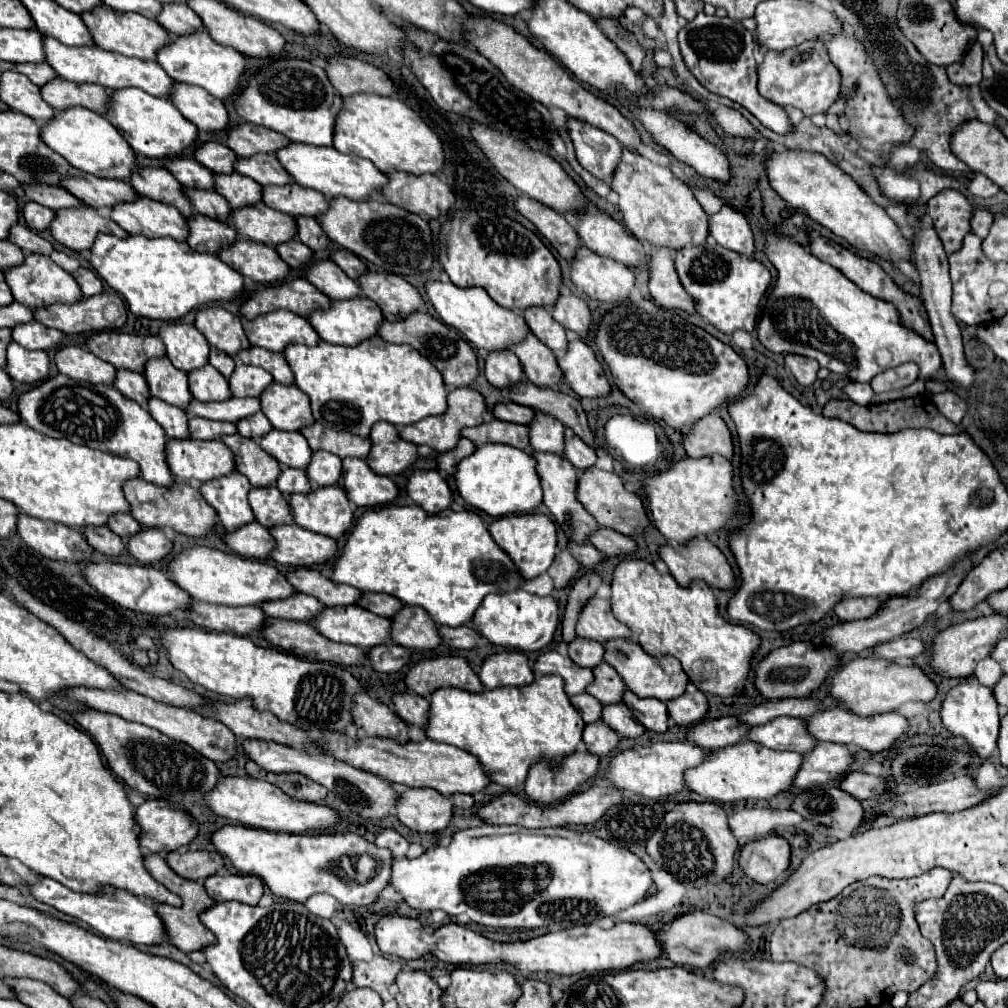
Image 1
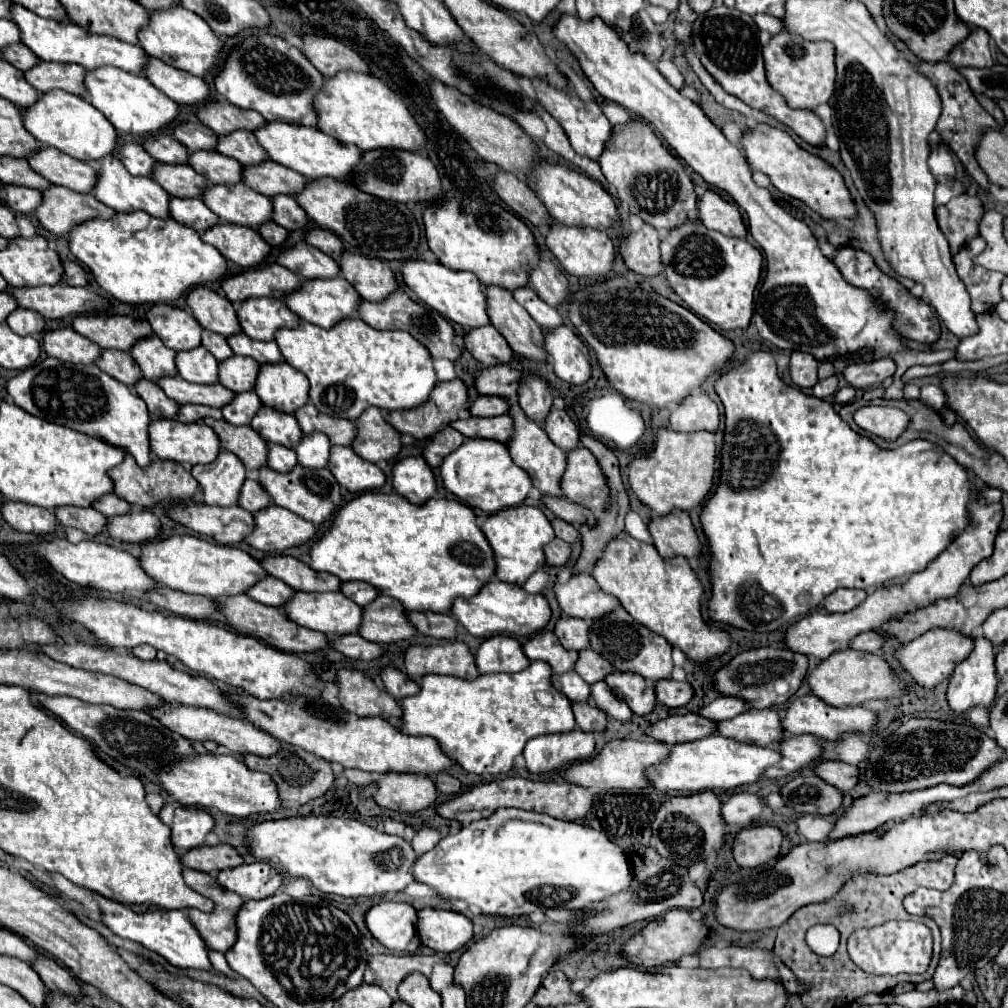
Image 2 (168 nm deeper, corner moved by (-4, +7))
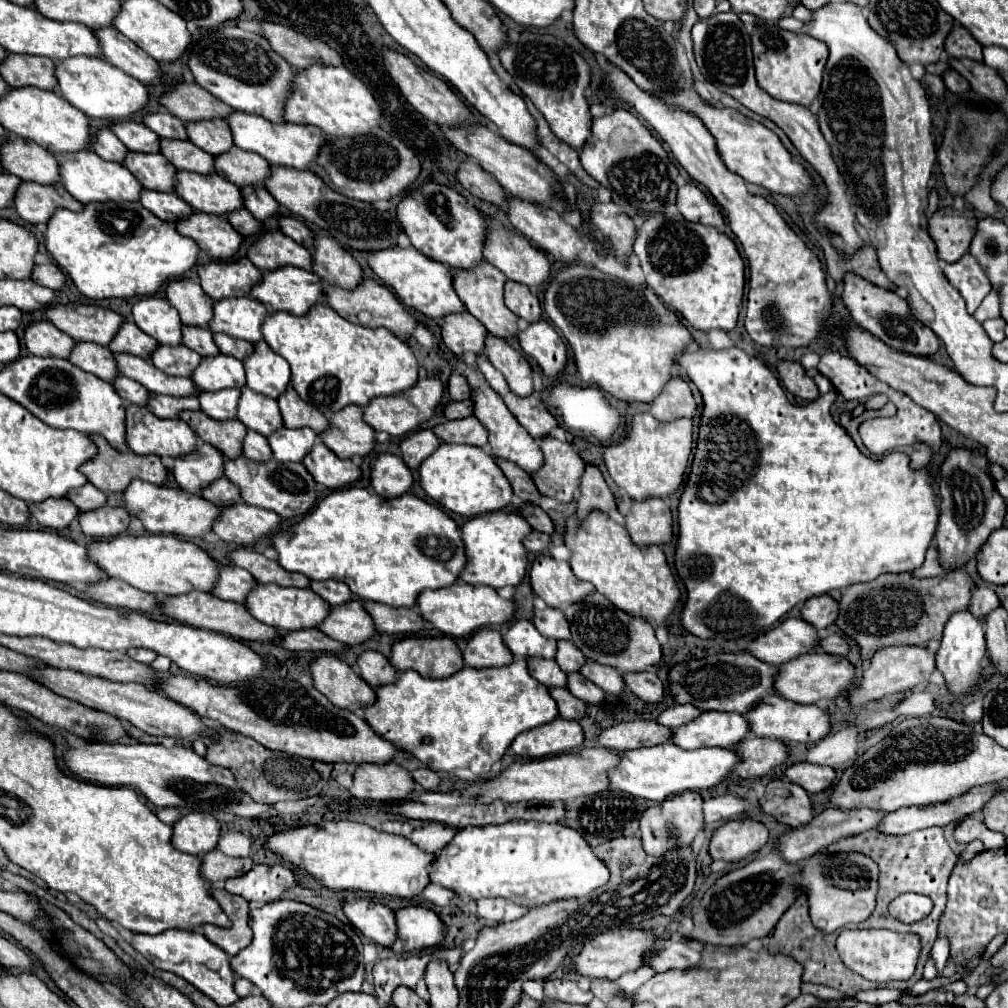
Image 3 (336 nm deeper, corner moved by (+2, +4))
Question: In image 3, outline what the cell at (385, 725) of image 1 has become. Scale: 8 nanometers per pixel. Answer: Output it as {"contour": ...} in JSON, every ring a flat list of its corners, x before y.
{"contour":[[332,654,314,658,310,674,314,688,338,708,362,710,376,700,376,692,346,662]]}

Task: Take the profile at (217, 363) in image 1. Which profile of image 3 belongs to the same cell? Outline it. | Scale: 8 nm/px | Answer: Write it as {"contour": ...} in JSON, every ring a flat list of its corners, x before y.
{"contour":[[184,326,182,328,182,344,200,356,216,356,220,354,218,346,212,340,212,332,202,326]]}

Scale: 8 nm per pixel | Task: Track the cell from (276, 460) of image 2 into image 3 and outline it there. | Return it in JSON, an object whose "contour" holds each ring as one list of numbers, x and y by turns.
{"contour":[[246,430,242,448,244,448,244,456,250,460,270,460,272,458,272,450,268,448,268,440,254,430]]}

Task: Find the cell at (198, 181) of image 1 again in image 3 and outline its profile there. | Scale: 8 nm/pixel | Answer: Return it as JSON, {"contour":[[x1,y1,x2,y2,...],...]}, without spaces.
{"contour":[[116,120,110,130,132,152,160,152,160,138,138,120]]}

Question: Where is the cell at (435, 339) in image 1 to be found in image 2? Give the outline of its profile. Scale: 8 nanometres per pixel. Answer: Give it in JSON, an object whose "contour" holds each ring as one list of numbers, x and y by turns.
{"contour":[[404,291,392,293,386,301,374,305,370,301,362,301,362,309,358,311,358,317,362,317,362,321,366,321,370,327,374,329,402,329,408,331,416,341,420,341,432,357,440,357,440,359,448,359,448,361,456,361,462,355,462,347,454,343,456,331,450,325,450,321,446,317,442,317,440,313,436,313,434,309,428,309,416,301,412,301]]}

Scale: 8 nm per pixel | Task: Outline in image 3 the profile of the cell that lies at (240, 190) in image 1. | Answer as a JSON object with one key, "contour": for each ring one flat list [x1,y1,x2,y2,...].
{"contour":[[160,138,160,152,174,164,178,170,198,172,198,174,212,174,214,172,214,156,196,148,188,140,168,140]]}

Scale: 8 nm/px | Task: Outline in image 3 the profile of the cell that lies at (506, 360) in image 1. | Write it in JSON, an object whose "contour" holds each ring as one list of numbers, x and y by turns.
{"contour":[[456,312,444,316,440,332,442,342,456,356,462,356,464,352,484,352,486,328,470,312]]}

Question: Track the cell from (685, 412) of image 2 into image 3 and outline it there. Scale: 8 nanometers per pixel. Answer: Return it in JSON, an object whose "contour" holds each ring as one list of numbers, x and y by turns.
{"contour":[[674,376,666,382,662,392,652,400,650,406,652,406,650,414,656,420,674,420,680,416,692,418,698,412,688,384,678,376]]}

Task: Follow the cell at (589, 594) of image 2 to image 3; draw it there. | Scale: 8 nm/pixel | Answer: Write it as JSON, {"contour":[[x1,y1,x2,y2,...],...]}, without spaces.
{"contour":[[540,554,536,556,536,560,532,562,530,568,530,586,534,590,536,596,540,596,548,606,552,608,564,608,564,604,572,604,576,600,582,600,588,592,594,590,594,586,590,582,578,580,572,572,572,568,568,566,568,562,564,560,556,560,550,554]]}

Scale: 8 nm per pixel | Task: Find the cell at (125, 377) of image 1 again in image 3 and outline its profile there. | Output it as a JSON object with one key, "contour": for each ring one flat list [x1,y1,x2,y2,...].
{"contour":[[76,342,66,360,70,360,74,366,78,366,84,372,96,374,106,382,112,382,118,374,114,354,108,348,92,342]]}

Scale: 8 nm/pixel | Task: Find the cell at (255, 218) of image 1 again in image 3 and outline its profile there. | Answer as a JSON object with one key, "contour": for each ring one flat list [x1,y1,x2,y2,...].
{"contour":[[178,170,174,186,176,194,184,198,184,202,188,202,194,210,224,216,244,206,240,188,216,174,202,176,196,172]]}

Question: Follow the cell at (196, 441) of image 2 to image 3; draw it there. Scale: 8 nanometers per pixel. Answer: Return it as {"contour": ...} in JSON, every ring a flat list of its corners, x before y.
{"contour":[[130,404,126,406,126,446,136,454,156,454,156,456,184,456,196,444,196,434,180,418,156,418,146,406]]}

